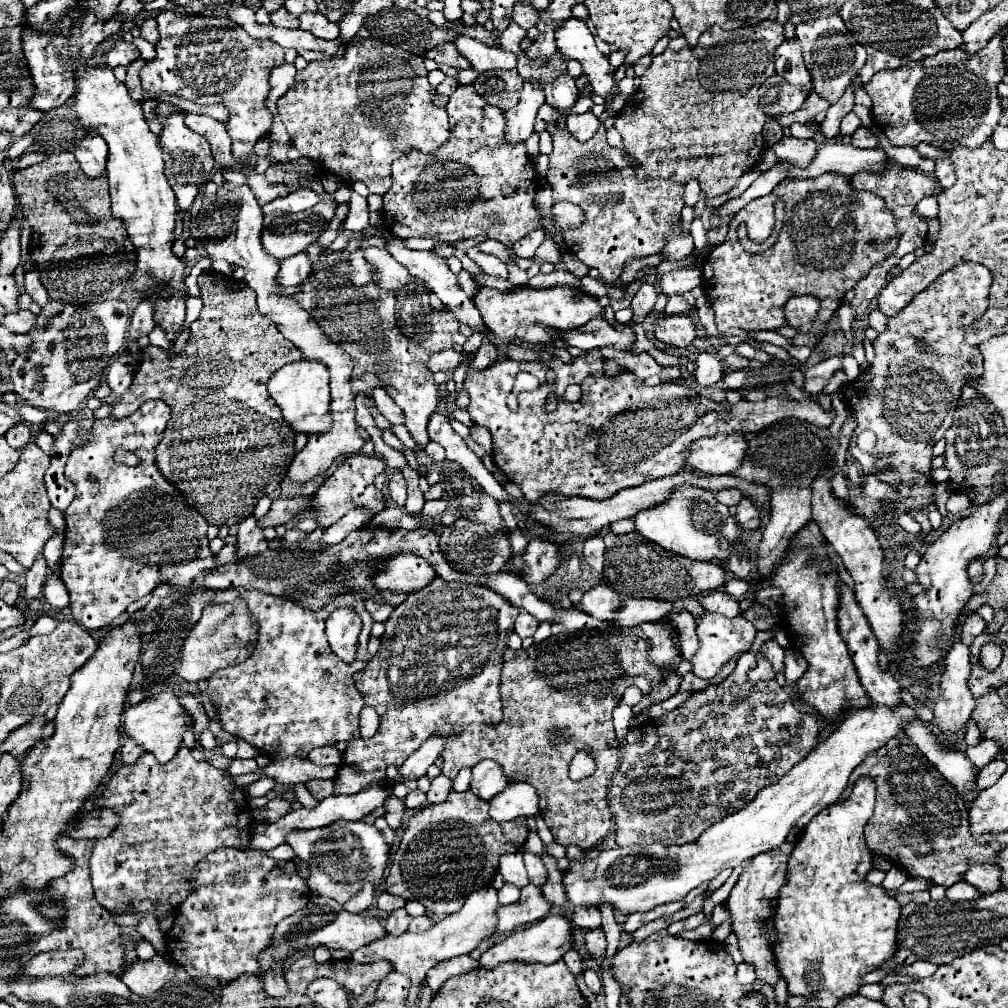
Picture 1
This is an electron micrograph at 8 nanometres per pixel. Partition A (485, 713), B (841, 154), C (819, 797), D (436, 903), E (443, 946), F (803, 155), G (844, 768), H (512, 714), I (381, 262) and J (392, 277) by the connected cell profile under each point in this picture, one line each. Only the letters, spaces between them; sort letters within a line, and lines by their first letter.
A
B
C G
D
E
F
H
I J

